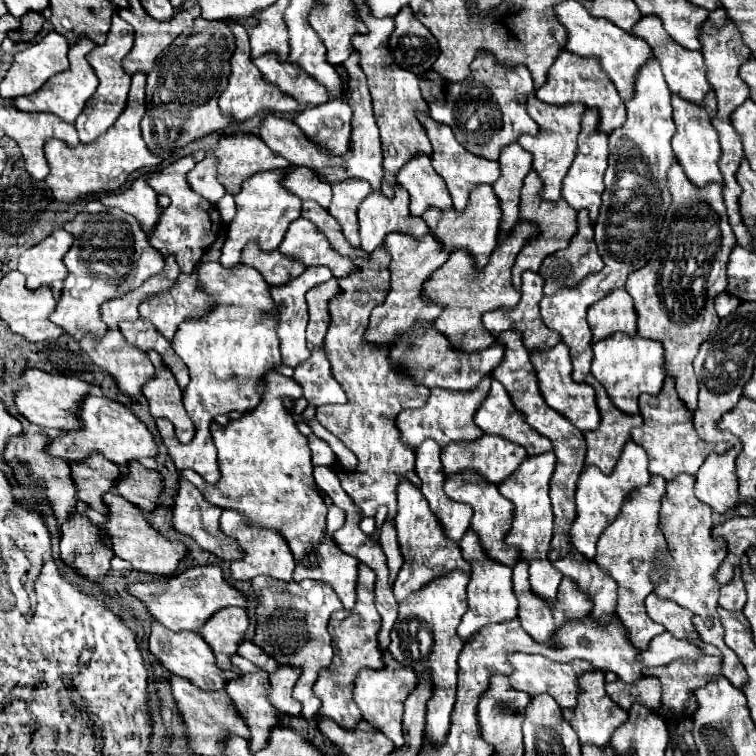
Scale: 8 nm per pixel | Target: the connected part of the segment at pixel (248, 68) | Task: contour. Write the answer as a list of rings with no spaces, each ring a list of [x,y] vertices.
[[[227,18],[223,22],[231,28],[231,32],[235,36],[235,46],[237,46],[235,52],[233,52],[233,56],[231,56],[229,84],[227,84],[225,92],[219,96],[219,108],[223,110],[223,114],[233,116],[237,122],[245,122],[247,118],[253,118],[255,114],[263,114],[267,110],[267,106],[269,106],[271,114],[287,114],[287,112],[291,114],[291,112],[297,112],[299,104],[291,96],[283,94],[275,84],[269,84],[267,80],[263,80],[259,68],[253,64],[253,58],[249,54],[247,30],[237,20],[233,20],[233,18]]]

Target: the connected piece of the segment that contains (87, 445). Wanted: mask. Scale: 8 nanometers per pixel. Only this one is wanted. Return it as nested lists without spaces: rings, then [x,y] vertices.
[[[91,394],[81,402],[81,430],[69,430],[65,436],[55,438],[53,446],[49,446],[49,454],[57,454],[59,458],[65,458],[67,462],[81,462],[89,458],[89,454],[99,452],[107,460],[111,460],[117,466],[127,466],[131,460],[139,458],[155,458],[159,452],[159,446],[153,440],[153,434],[147,430],[147,426],[123,404],[109,400],[99,394]]]

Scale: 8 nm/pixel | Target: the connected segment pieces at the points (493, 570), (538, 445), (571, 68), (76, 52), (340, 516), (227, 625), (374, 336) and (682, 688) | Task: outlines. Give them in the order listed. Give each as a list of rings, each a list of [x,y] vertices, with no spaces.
[[[469,528],[465,532],[465,536],[461,538],[459,542],[461,546],[461,552],[463,552],[463,558],[467,562],[471,562],[471,580],[467,584],[467,602],[469,602],[469,610],[463,614],[461,618],[461,624],[457,628],[459,636],[463,640],[467,640],[471,634],[475,634],[477,630],[481,630],[485,624],[489,622],[505,622],[505,620],[511,620],[517,616],[517,598],[513,594],[513,582],[511,582],[511,568],[497,562],[497,560],[491,560],[481,542],[479,542],[479,536],[473,534],[473,530]]]
[[[493,380],[487,398],[475,414],[477,426],[485,434],[495,434],[507,438],[527,450],[527,454],[541,454],[551,450],[549,438],[541,436],[535,428],[531,428],[525,418],[513,406],[507,390],[501,382]]]
[[[561,50],[547,72],[547,82],[535,92],[539,100],[547,104],[567,104],[567,102],[583,102],[585,106],[597,106],[601,110],[601,130],[615,130],[625,122],[625,104],[617,94],[611,78],[603,72],[601,62],[595,56],[577,56],[569,50]]]
[[[77,38],[77,42],[69,48],[69,62],[71,62],[71,66],[65,72],[53,76],[49,82],[45,82],[45,86],[41,90],[37,90],[37,94],[15,98],[15,106],[21,108],[21,110],[25,110],[25,112],[53,112],[61,120],[73,124],[75,118],[85,108],[87,100],[93,96],[93,92],[99,86],[99,80],[97,80],[91,64],[85,58],[93,50],[93,46],[95,44],[89,38]]]
[[[335,504],[329,506],[329,514],[327,514],[327,534],[333,534],[335,530],[339,530],[345,522],[345,512],[341,508],[337,508]]]
[[[225,608],[213,614],[213,618],[199,630],[203,640],[211,646],[221,670],[233,670],[241,674],[239,668],[231,664],[231,656],[237,652],[249,626],[249,616],[243,608]]]
[[[393,232],[385,238],[385,248],[391,254],[391,264],[389,264],[391,292],[387,294],[387,300],[373,310],[371,324],[365,332],[365,338],[375,344],[387,344],[387,342],[395,342],[395,340],[403,338],[409,332],[409,328],[415,324],[415,320],[429,322],[429,320],[439,318],[443,306],[441,306],[441,302],[425,300],[423,284],[449,258],[449,250],[445,250],[445,246],[433,234],[425,234],[421,240],[417,240],[409,234]]]
[[[679,658],[669,666],[645,668],[641,672],[643,676],[657,676],[663,684],[661,702],[675,712],[683,712],[683,704],[689,698],[689,694],[693,694],[693,690],[709,684],[713,678],[721,674],[721,658]]]

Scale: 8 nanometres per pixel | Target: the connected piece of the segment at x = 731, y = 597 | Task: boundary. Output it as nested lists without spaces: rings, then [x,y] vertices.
[[[741,568],[735,570],[735,578],[729,586],[721,588],[721,596],[719,596],[719,604],[725,610],[733,610],[733,612],[741,612],[743,606],[747,602],[747,592],[745,592],[745,582],[741,580]]]

